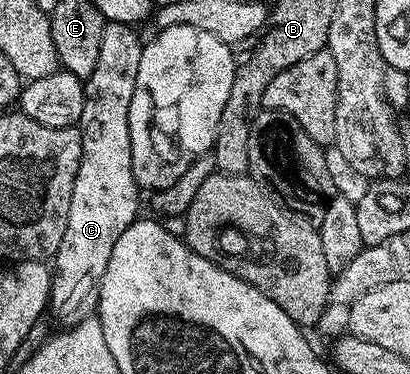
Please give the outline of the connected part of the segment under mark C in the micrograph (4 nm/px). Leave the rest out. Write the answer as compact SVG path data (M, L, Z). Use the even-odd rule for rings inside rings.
M107 22L104 25L97 68L93 68L93 72L85 79L83 111L77 123L83 137L83 155L77 168L77 180L73 184L73 196L69 200L69 220L65 224L65 236L61 236L61 244L53 259L51 298L47 301L47 310L49 318L51 314L52 323L67 321L70 323L80 313L78 310L82 308L83 301L90 294L92 297L105 268L109 268L109 256L113 256L113 248L117 248L121 232L132 226L141 214L139 211L141 187L133 176L133 152L129 140L129 104L133 100L137 84L137 68L141 64L144 43L139 42L138 38L131 34L131 30L132 27L125 22Z

